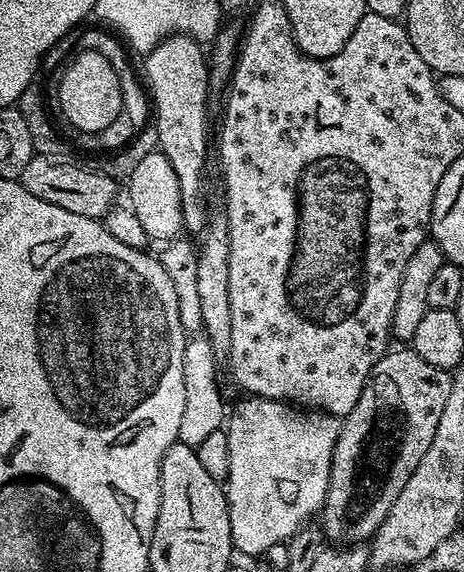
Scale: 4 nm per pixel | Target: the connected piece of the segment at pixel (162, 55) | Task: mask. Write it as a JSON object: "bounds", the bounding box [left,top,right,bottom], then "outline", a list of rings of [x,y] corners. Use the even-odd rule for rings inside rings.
{"bounds":[145,33,209,235],"outline":[[[175,33],[145,55],[147,86],[155,105],[153,125],[157,128],[157,150],[173,164],[177,185],[181,187],[183,229],[189,235],[202,235],[207,229],[207,198],[203,195],[203,169],[207,166],[207,94],[209,62],[205,50],[186,33]]]}

